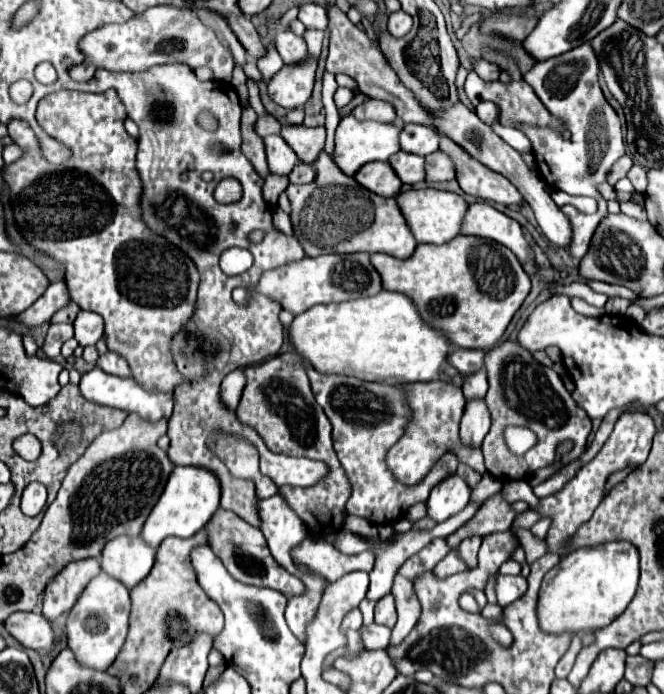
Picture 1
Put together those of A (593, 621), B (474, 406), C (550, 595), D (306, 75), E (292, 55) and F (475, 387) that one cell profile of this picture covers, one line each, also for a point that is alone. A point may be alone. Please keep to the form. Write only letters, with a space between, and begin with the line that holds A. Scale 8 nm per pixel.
A C
B
D
E
F

